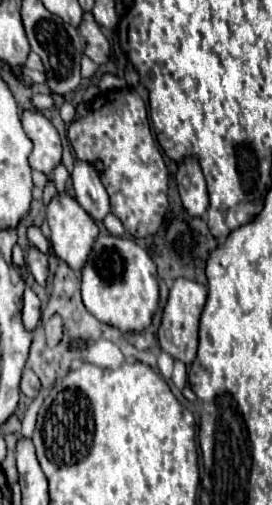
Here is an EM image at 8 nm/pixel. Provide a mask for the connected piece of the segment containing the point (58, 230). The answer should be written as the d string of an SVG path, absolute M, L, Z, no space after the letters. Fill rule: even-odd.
M57 195L47 205L47 221L51 227L51 247L59 259L63 259L73 271L81 271L83 263L87 263L87 255L99 235L99 227L95 221L83 211L83 207L69 195Z

